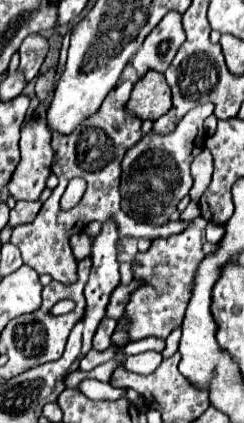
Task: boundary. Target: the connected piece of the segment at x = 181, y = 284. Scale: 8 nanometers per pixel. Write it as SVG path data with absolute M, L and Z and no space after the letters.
M199 216L191 222L187 230L181 234L169 236L169 238L155 238L151 240L151 246L147 252L137 252L135 260L131 262L133 268L133 280L143 282L139 288L135 288L129 296L129 304L125 306L123 320L127 320L127 336L131 342L147 336L155 336L165 340L173 328L181 326L187 302L191 298L191 284L193 274L197 270L197 264L205 258L201 246L203 246L203 230L207 222Z

